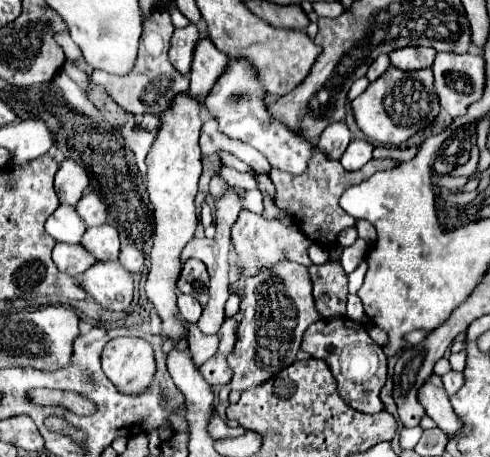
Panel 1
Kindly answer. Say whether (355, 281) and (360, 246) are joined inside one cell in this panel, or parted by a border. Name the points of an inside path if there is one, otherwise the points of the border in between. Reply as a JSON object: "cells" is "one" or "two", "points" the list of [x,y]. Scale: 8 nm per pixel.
{"cells":"two","points":[[347,274],[350,274],[352,271],[354,271],[354,269],[356,269],[356,267],[360,264],[361,256],[366,253]]}

